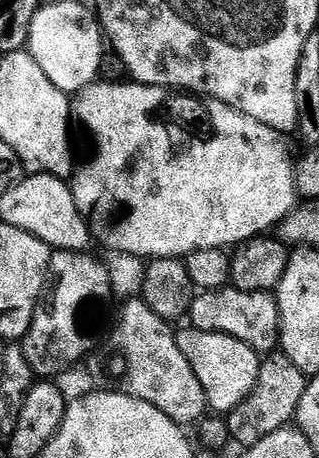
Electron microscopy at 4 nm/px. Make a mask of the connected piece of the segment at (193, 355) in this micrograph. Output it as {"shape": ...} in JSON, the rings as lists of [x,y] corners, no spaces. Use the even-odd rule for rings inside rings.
{"shape":[[[192,329],[178,330],[175,338],[179,353],[187,357],[187,365],[195,369],[195,377],[199,377],[199,385],[203,385],[205,402],[210,412],[228,413],[235,410],[255,389],[263,359],[243,341],[223,333],[203,333]]]}

